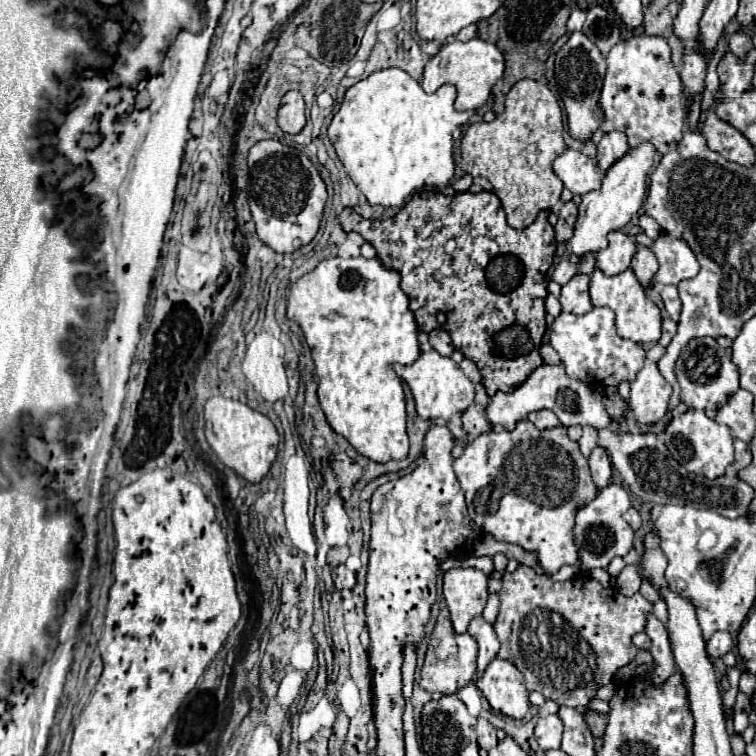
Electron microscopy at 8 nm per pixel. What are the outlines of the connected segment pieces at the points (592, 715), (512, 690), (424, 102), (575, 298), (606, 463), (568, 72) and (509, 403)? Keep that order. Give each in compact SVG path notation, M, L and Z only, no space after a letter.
M586 710L584 718L586 718L586 724L588 724L588 728L594 736L594 750L598 752L602 748L602 736L604 736L604 730L606 730L608 716L604 716L600 712L594 712L594 710Z
M494 658L488 664L486 672L478 678L478 688L490 706L504 716L524 718L530 708L522 674L512 662L506 662L502 658Z
M400 68L378 70L346 90L342 106L328 126L328 138L370 204L402 208L412 194L446 186L454 178L452 130L468 122L472 114L458 112L454 100L454 86L444 84L434 94L426 94Z
M576 274L568 284L562 286L562 294L560 294L562 312L586 314L592 310L592 302L590 302L590 294L588 294L588 282L590 282L590 276Z
M596 446L592 450L592 454L588 456L588 464L592 470L594 482L598 484L598 488L604 488L610 480L610 474L612 474L612 466L610 466L610 458L608 458L606 450L602 446Z
M574 32L556 54L556 64L554 64L556 90L562 98L568 116L568 134L578 142L592 140L594 132L602 124L604 114L598 106L598 98L600 98L604 74L606 74L606 62L600 50L582 32Z
M542 364L538 370L534 370L522 386L518 386L512 392L498 392L490 398L490 404L486 406L486 420L492 426L502 426L504 430L514 430L516 422L520 422L524 416L528 416L534 410L552 410L564 426L594 426L594 428L608 428L612 424L612 418L606 414L606 408L602 406L602 396L592 390L588 384L570 378L562 364L550 366Z

